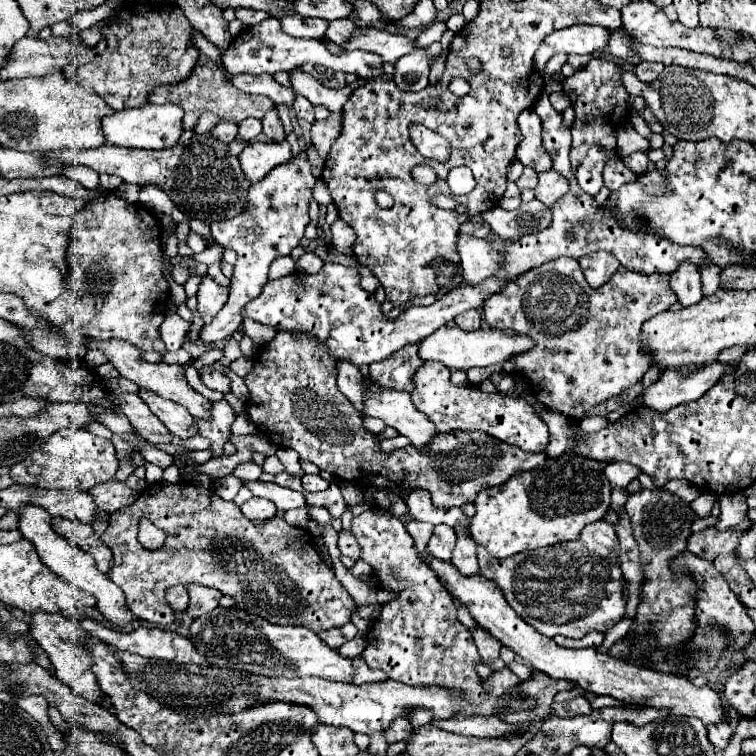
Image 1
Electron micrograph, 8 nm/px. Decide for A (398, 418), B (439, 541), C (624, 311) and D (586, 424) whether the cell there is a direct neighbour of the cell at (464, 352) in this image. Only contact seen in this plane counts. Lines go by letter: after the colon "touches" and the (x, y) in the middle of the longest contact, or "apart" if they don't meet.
A: apart
B: apart
C: touches (516, 333)
D: apart

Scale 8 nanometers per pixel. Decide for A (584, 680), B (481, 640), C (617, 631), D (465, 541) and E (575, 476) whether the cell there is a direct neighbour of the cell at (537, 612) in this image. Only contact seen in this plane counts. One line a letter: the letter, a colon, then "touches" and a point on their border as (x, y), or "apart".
A: touches (514, 608)
B: apart
C: touches (614, 625)
D: touches (477, 560)
E: touches (539, 547)

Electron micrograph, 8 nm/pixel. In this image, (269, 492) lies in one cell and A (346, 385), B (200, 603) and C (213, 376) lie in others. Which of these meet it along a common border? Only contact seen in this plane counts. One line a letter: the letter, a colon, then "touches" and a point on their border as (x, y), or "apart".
A: apart
B: apart
C: apart

